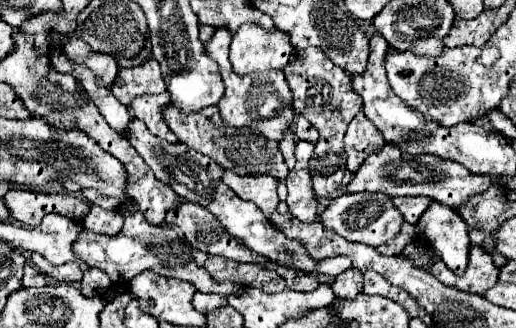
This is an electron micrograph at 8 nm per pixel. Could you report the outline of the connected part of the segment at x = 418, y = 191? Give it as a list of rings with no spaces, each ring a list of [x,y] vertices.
[[[388,143],[382,147],[382,151],[368,155],[366,163],[360,165],[356,175],[352,177],[348,185],[348,193],[356,191],[370,191],[370,193],[386,193],[390,197],[398,195],[428,195],[434,201],[456,209],[458,203],[468,201],[474,193],[486,191],[492,183],[498,179],[488,177],[476,177],[468,169],[460,167],[458,163],[436,159],[434,155],[404,155],[398,147],[388,147]]]

